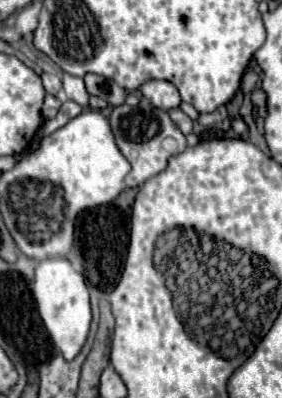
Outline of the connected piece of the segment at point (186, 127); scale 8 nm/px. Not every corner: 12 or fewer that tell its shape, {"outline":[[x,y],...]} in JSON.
{"outline":[[171,109],[169,115],[185,135],[193,131],[191,121],[181,109]]}

